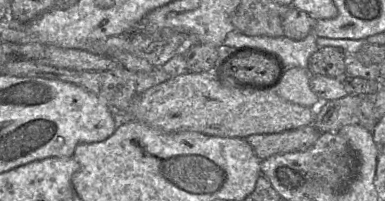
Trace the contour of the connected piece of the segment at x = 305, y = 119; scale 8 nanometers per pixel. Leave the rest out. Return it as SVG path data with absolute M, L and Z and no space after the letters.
M188 72L171 78L137 96L126 113L116 113L119 122L135 120L164 132L192 131L210 136L246 139L254 134L270 134L305 127L313 124L315 112L312 108L292 103L277 92L251 91L222 85L212 74Z

